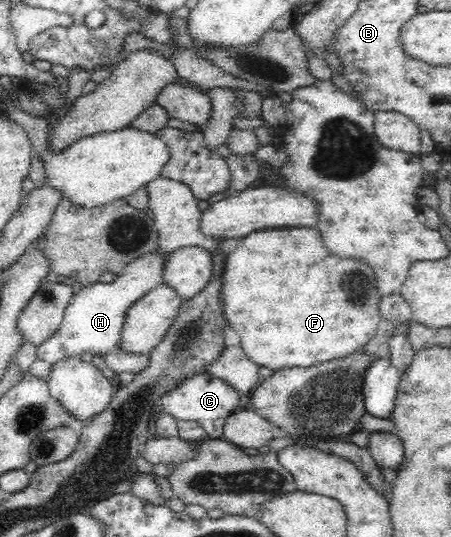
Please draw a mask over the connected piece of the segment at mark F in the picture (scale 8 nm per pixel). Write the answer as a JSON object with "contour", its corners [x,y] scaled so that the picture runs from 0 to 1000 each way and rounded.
{"contour":[[[590,426],[568,430],[528,447],[517,467],[501,477],[501,488],[492,505],[492,572],[506,607],[512,607],[530,622],[532,642],[552,672],[574,683],[592,682],[601,689],[616,691],[639,685],[685,685],[694,680],[716,678],[756,665],[776,661],[794,648],[805,648],[836,618],[836,607],[847,594],[840,564],[847,553],[836,533],[836,516],[827,499],[800,482],[765,482],[734,473],[714,453],[703,426]]]}

